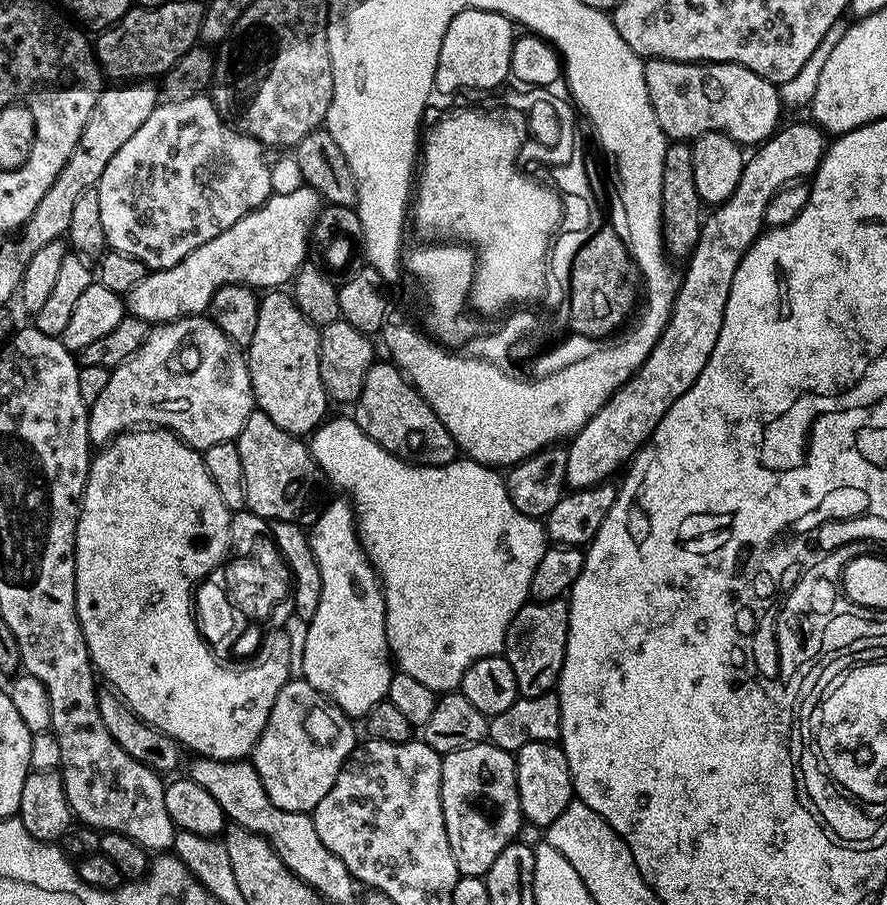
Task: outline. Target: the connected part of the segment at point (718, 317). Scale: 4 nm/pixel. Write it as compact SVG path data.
M785 123L773 132L753 151L756 152L753 156L751 153L745 159L742 178L738 178L734 194L730 194L726 203L715 205L707 213L704 223L700 225L696 248L686 261L688 269L684 276L682 272L676 300L672 304L672 313L654 350L650 350L646 362L642 362L640 369L603 404L598 414L594 414L594 418L590 418L590 422L586 422L586 426L582 426L582 430L578 430L576 435L567 441L566 485L569 489L592 488L595 484L611 481L612 475L616 471L619 473L648 443L652 431L658 426L658 422L662 422L666 410L670 410L670 406L674 406L674 402L678 402L678 398L682 398L682 394L686 394L686 390L694 386L698 374L702 374L702 366L710 362L710 354L714 354L714 342L718 342L718 334L722 334L722 318L726 310L726 298L730 298L730 282L734 282L734 270L738 270L738 262L742 262L746 250L750 250L750 246L760 237L765 227L764 215L766 206L770 206L770 198L774 198L774 194L778 194L782 189L811 177L822 162L826 151L826 133L819 124L807 123Z

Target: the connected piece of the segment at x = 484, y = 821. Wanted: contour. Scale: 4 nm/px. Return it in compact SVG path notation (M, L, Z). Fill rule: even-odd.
M485 742L443 753L440 765L442 814L454 862L460 875L483 877L494 866L494 858L515 841L524 820L518 802L515 755Z

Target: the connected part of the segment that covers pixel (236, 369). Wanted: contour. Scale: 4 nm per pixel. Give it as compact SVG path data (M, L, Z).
M207 315L181 316L169 324L155 325L138 351L109 371L102 395L94 398L88 409L88 439L93 445L103 446L116 439L121 432L151 426L167 428L185 444L203 450L218 446L218 442L235 441L252 411L252 383L241 345L222 334L222 330Z

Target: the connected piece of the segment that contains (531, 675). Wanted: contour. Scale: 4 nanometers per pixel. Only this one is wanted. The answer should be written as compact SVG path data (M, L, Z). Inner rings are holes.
M538 600L523 604L506 630L503 657L514 670L514 682L520 696L541 696L559 685L562 662L568 641L568 601Z

